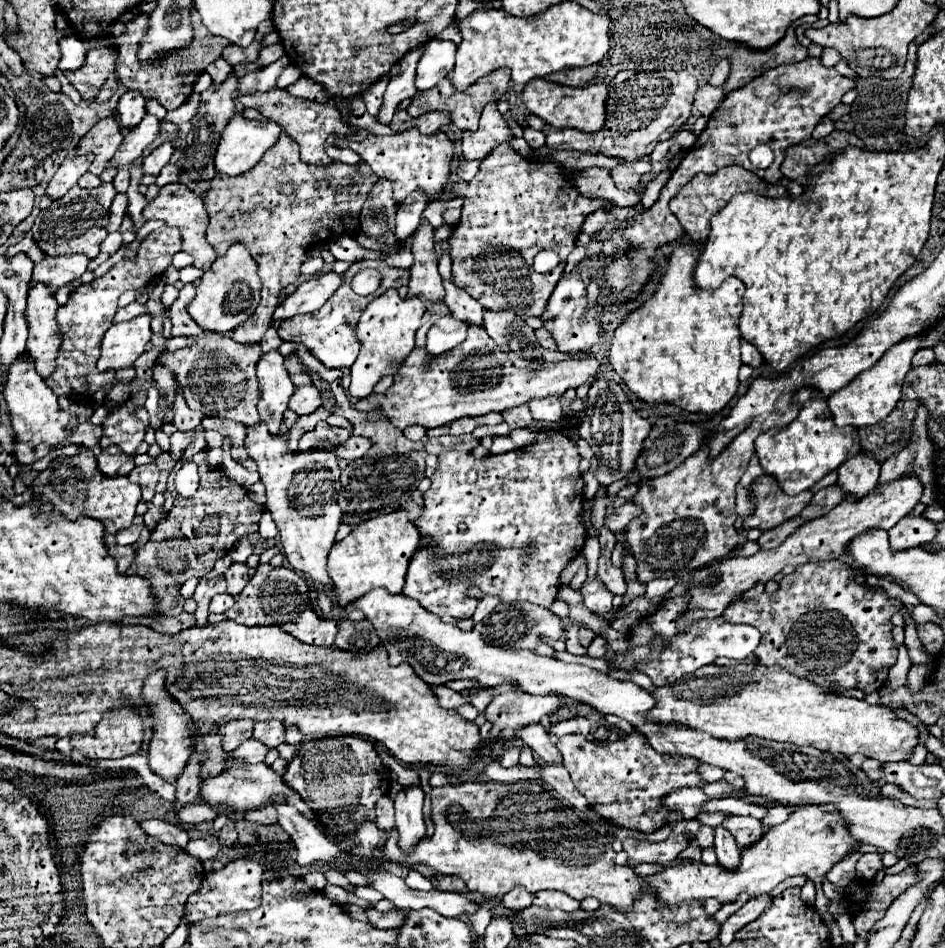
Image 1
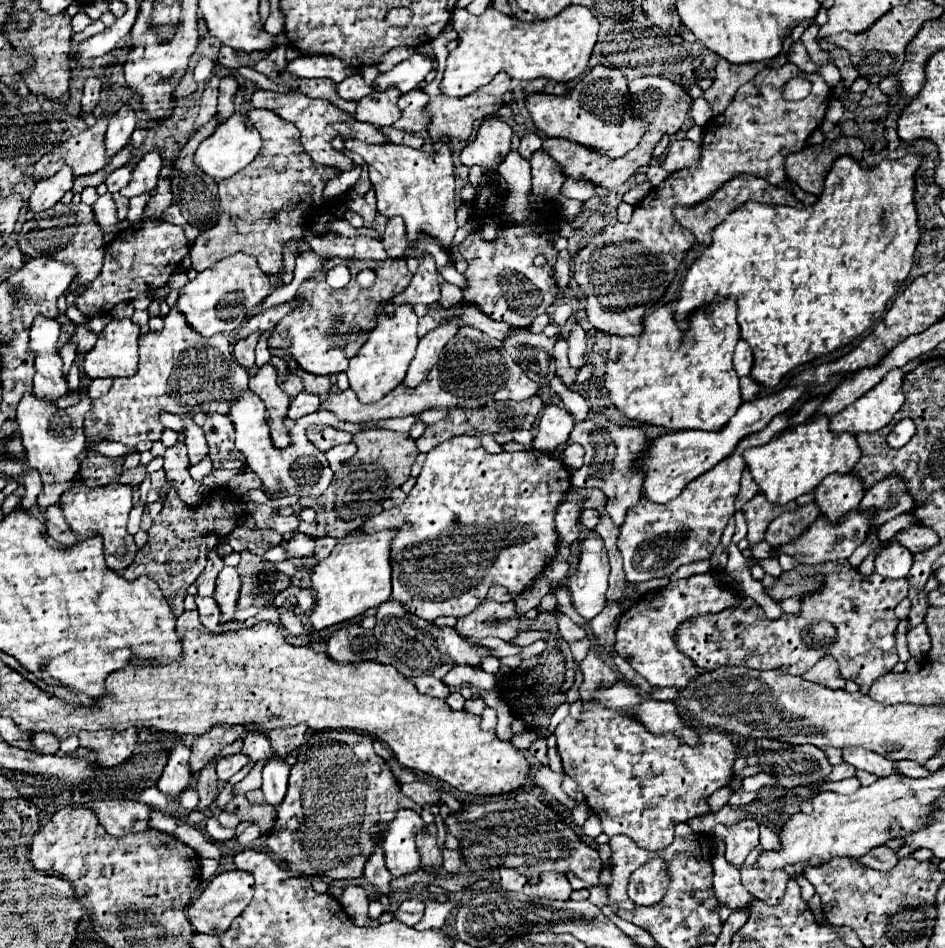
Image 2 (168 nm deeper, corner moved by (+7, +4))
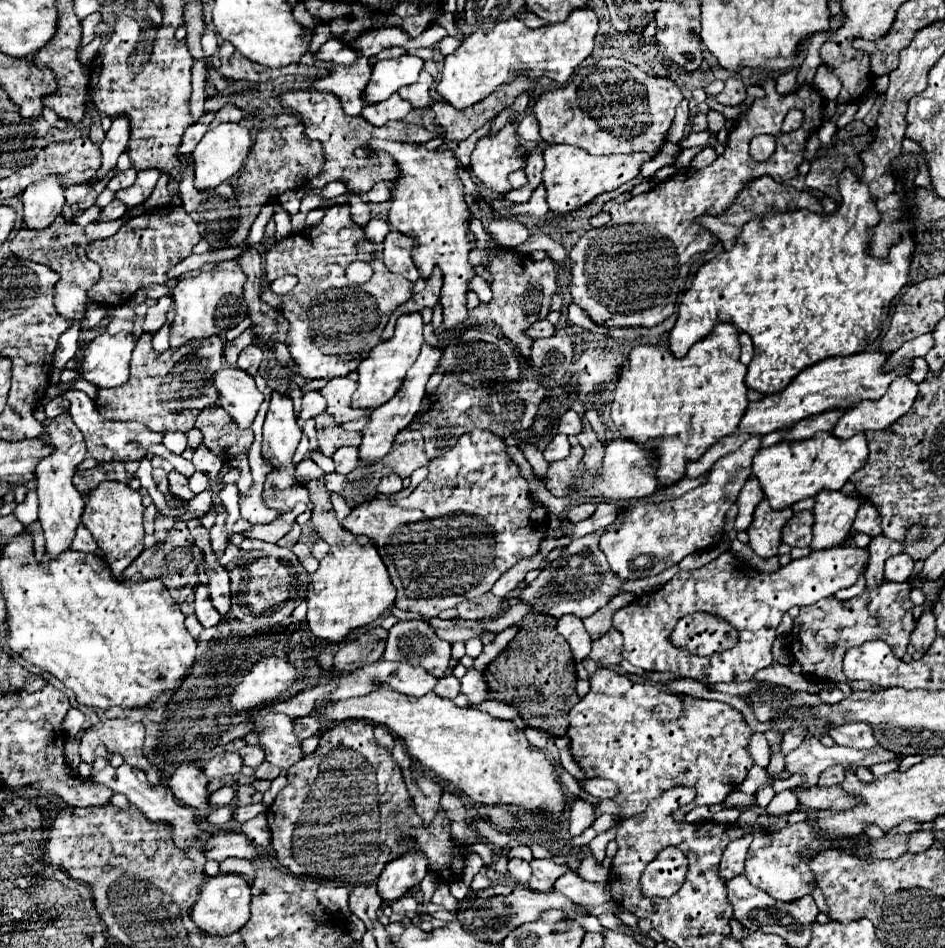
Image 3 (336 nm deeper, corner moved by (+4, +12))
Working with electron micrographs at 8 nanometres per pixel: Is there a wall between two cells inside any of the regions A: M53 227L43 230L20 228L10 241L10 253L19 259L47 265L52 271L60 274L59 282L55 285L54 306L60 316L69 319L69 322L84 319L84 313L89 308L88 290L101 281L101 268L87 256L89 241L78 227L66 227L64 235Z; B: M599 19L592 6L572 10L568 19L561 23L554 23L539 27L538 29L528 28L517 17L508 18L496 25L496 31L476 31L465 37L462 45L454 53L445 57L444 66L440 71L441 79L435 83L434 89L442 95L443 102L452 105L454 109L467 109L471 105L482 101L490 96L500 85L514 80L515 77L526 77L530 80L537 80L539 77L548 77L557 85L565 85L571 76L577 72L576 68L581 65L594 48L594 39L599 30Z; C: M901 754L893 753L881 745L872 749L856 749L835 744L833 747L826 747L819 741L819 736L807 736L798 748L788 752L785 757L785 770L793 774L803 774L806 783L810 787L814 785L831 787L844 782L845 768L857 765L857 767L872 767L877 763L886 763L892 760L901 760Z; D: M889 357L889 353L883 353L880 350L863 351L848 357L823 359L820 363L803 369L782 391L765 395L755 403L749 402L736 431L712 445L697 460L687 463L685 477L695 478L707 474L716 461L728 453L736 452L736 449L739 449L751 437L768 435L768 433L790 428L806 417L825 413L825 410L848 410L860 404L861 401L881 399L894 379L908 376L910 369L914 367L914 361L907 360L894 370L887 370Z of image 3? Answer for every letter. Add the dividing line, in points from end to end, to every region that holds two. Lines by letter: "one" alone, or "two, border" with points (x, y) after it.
A: one
B: one
C: two, border (844, 768), (840, 764), (830, 765), (819, 776), (817, 784)
D: one

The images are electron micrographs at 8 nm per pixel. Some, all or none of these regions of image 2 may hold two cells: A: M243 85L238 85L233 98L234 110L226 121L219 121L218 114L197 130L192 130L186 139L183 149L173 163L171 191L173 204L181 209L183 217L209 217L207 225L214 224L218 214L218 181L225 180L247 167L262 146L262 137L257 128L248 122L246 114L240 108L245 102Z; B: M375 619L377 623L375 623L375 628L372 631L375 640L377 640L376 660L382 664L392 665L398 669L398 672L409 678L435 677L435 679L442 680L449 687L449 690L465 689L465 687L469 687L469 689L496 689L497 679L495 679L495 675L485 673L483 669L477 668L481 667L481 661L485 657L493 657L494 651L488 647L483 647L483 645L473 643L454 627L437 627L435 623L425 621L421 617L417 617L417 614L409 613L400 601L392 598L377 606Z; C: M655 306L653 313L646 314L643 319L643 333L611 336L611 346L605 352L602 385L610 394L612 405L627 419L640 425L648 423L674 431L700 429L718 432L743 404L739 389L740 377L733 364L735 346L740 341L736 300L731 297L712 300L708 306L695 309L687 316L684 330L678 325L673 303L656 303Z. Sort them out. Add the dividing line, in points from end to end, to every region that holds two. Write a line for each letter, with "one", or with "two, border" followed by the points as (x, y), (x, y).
A: two, border (220, 122), (198, 145), (193, 157), (194, 162), (217, 182)
B: two, border (476, 668), (468, 664), (457, 664), (442, 680)
C: one

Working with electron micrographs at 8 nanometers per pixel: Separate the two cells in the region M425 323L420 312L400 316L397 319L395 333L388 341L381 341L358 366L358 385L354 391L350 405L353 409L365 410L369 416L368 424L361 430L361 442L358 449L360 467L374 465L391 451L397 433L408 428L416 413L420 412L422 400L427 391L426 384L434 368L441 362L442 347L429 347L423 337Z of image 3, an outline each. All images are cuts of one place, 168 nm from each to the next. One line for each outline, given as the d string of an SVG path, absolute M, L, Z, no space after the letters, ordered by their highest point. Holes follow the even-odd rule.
M420 312L400 316L397 319L395 333L388 341L381 341L358 366L358 385L354 391L350 405L353 409L365 410L366 413L385 405L390 401L407 377L407 372L420 356L423 343L423 327L425 323Z
M424 342L418 360L408 370L407 377L400 386L400 390L396 392L396 395L390 401L387 401L385 405L367 413L370 421L361 430L361 442L359 447L357 447L360 467L374 465L376 461L387 455L391 451L397 433L407 429L416 413L420 412L422 400L427 393L425 391L426 384L434 368L441 362L442 354L442 347L429 347Z

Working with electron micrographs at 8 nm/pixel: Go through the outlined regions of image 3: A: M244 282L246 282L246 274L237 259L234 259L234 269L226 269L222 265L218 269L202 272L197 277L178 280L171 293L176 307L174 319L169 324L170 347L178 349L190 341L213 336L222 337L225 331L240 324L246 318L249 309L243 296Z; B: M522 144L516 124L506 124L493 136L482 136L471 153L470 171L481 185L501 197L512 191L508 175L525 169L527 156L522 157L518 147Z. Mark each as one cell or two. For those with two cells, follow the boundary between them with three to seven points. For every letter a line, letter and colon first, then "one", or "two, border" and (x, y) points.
A: one
B: one

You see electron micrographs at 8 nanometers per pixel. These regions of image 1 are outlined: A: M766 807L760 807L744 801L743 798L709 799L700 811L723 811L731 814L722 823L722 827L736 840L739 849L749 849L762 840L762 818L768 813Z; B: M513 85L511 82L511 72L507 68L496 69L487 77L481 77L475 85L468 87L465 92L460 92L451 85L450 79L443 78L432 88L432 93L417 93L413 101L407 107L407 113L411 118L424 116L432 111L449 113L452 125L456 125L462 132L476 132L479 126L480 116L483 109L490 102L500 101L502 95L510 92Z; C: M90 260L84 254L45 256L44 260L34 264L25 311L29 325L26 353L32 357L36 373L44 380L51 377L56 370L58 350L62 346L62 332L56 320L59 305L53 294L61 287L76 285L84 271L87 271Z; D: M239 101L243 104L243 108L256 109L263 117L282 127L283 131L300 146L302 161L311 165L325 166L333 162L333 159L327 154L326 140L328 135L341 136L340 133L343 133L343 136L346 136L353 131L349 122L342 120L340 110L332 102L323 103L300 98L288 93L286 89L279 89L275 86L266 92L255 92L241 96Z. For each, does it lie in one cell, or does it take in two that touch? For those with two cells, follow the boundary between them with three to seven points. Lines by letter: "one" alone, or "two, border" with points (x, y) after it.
A: two, border (731, 816), (748, 815), (759, 820)
B: one
C: two, border (31, 286), (42, 283), (52, 294)
D: one

